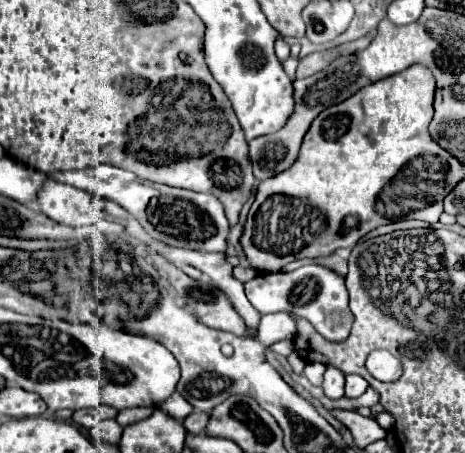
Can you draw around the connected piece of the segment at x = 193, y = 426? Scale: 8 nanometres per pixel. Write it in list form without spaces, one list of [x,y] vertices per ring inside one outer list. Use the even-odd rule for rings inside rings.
[[[194,410],[186,420],[184,420],[184,428],[192,434],[200,434],[206,430],[206,422],[208,422],[210,414],[206,412],[200,412],[200,410]]]

